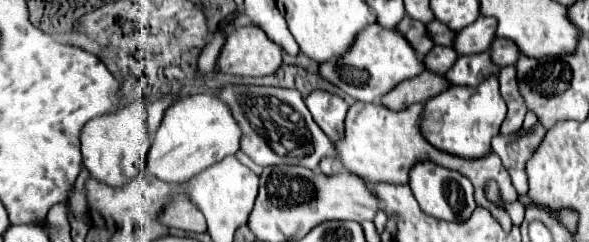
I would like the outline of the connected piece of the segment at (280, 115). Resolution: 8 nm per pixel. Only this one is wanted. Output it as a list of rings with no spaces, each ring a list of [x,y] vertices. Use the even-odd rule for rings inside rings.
[[[229,86],[217,94],[229,104],[233,118],[243,130],[241,150],[259,166],[301,164],[309,170],[317,170],[321,158],[337,156],[335,144],[313,122],[303,96],[297,90],[267,86]]]

